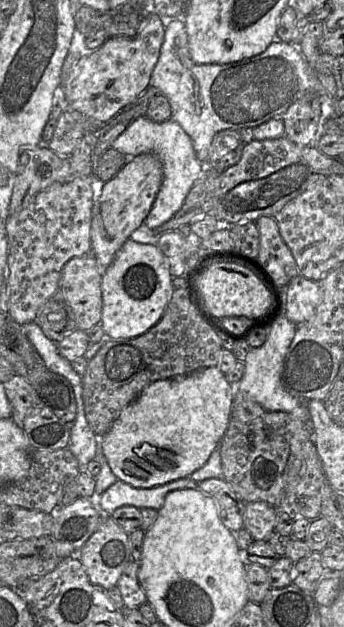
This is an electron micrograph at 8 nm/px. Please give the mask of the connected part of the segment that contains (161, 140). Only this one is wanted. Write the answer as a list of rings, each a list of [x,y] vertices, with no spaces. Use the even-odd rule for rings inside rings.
[[[141,116],[128,125],[126,130],[112,143],[111,148],[128,158],[153,154],[162,164],[162,184],[152,208],[144,220],[144,225],[151,231],[169,221],[181,209],[189,191],[201,178],[206,168],[197,159],[189,136],[172,119],[163,123],[155,123],[146,116]]]

